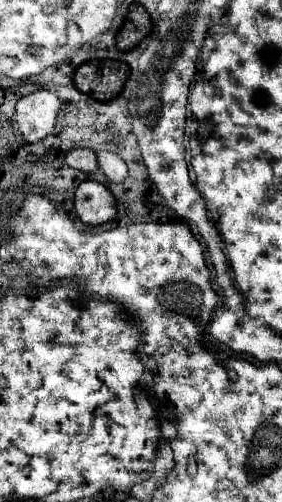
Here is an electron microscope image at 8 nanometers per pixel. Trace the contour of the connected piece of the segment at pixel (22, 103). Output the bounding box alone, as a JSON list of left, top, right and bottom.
[17,89,59,143]

